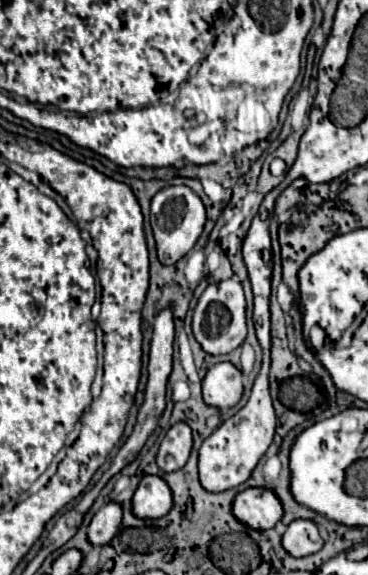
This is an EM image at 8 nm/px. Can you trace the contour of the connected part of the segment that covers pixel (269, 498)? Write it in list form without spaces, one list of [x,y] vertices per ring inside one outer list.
[[[247,488],[237,494],[233,514],[255,530],[273,528],[283,516],[283,504],[269,488]]]

